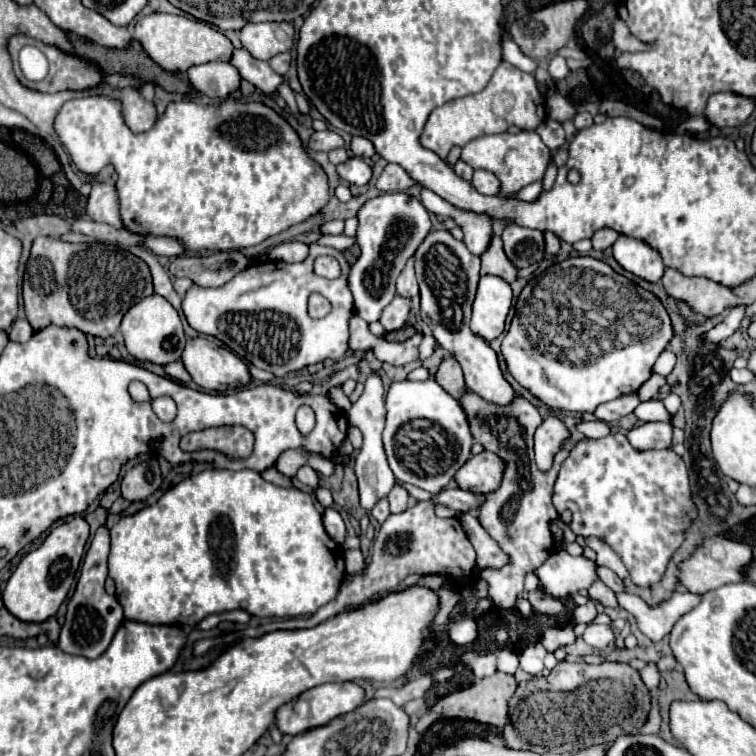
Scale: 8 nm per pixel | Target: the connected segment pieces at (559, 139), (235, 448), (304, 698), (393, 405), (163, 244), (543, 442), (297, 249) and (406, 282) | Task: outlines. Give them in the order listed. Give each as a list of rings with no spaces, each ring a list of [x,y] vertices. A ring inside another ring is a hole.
[[[546,119],[538,129],[536,133],[542,137],[542,141],[552,149],[560,149],[564,145],[564,129],[558,121],[552,121],[552,119]]]
[[[240,425],[234,427],[212,427],[196,433],[188,433],[182,439],[184,451],[196,451],[196,449],[216,449],[226,453],[228,457],[244,459],[250,455],[254,445],[254,435]]]
[[[346,681],[346,683],[324,683],[324,685],[318,685],[318,687],[312,687],[304,693],[300,693],[294,701],[278,707],[276,727],[284,735],[298,735],[298,733],[304,733],[308,729],[326,725],[334,717],[354,711],[362,703],[364,703],[364,689],[360,685],[350,683],[350,681]]]
[[[434,379],[396,381],[386,393],[386,411],[388,417],[384,429],[384,449],[396,479],[402,483],[412,483],[430,493],[438,493],[440,489],[444,489],[452,481],[454,473],[470,459],[470,447],[474,443],[460,403],[450,393],[446,393]]]
[[[146,237],[142,247],[150,249],[156,255],[166,255],[166,257],[178,257],[184,253],[182,245],[172,237]]]
[[[546,417],[534,435],[534,453],[536,465],[540,471],[548,471],[552,467],[554,455],[564,447],[570,437],[570,429],[558,417]]]
[[[286,241],[280,243],[278,247],[274,247],[270,251],[270,259],[272,261],[286,261],[286,263],[296,263],[296,261],[304,261],[309,254],[309,247],[302,241]]]
[[[410,259],[406,263],[406,267],[402,269],[402,273],[396,281],[396,293],[400,297],[406,297],[406,299],[418,297],[418,283],[416,283],[416,275],[414,275],[414,259]]]

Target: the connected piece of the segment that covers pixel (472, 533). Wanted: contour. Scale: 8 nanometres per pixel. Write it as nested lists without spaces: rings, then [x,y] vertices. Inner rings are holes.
[[[462,513],[460,515],[460,523],[462,529],[466,531],[468,539],[472,541],[476,555],[478,555],[478,567],[502,567],[504,561],[508,561],[508,557],[502,553],[502,549],[498,547],[498,543],[480,527],[478,519],[470,513]]]

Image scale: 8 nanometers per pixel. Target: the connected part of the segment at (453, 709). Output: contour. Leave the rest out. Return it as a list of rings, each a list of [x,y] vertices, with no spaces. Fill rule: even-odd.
[[[496,671],[490,677],[482,677],[482,679],[474,679],[472,685],[464,687],[464,689],[456,689],[444,697],[440,697],[416,723],[416,731],[424,733],[434,721],[438,719],[446,719],[446,717],[458,717],[458,719],[474,719],[486,725],[494,725],[494,727],[504,727],[508,723],[508,699],[514,695],[516,691],[516,681],[514,675]]]

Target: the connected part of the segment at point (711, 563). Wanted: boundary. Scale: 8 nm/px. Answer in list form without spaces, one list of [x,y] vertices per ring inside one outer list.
[[[708,537],[704,539],[684,561],[678,563],[680,571],[680,583],[690,593],[706,593],[710,589],[718,589],[726,583],[738,583],[746,579],[742,575],[742,569],[752,561],[752,547],[746,543],[738,543],[726,537]]]

